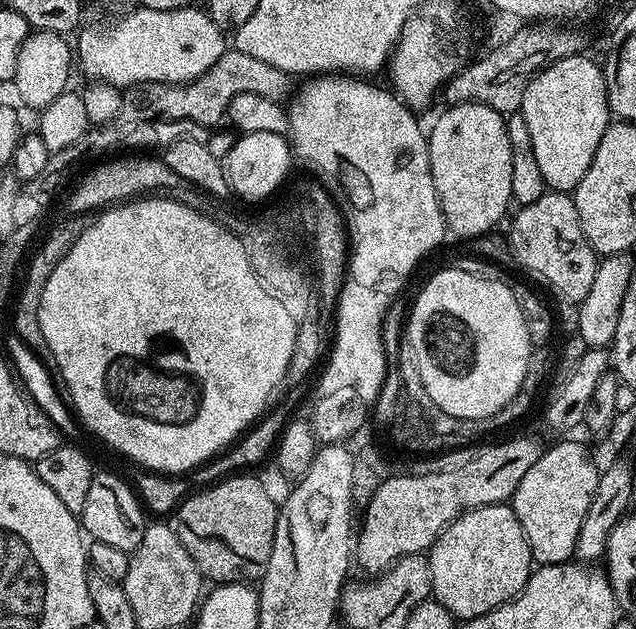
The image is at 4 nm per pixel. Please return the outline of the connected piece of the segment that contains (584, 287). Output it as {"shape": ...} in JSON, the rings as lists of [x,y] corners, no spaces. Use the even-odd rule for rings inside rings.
{"shape":[[[547,190],[540,201],[532,201],[532,205],[518,207],[518,216],[511,218],[508,238],[514,250],[515,260],[523,263],[530,271],[546,278],[546,283],[562,299],[573,305],[582,304],[592,281],[596,279],[596,269],[600,259],[594,254],[592,245],[588,245],[588,237],[584,237],[584,229],[580,229],[580,217],[576,213],[576,205],[569,194]]]}

